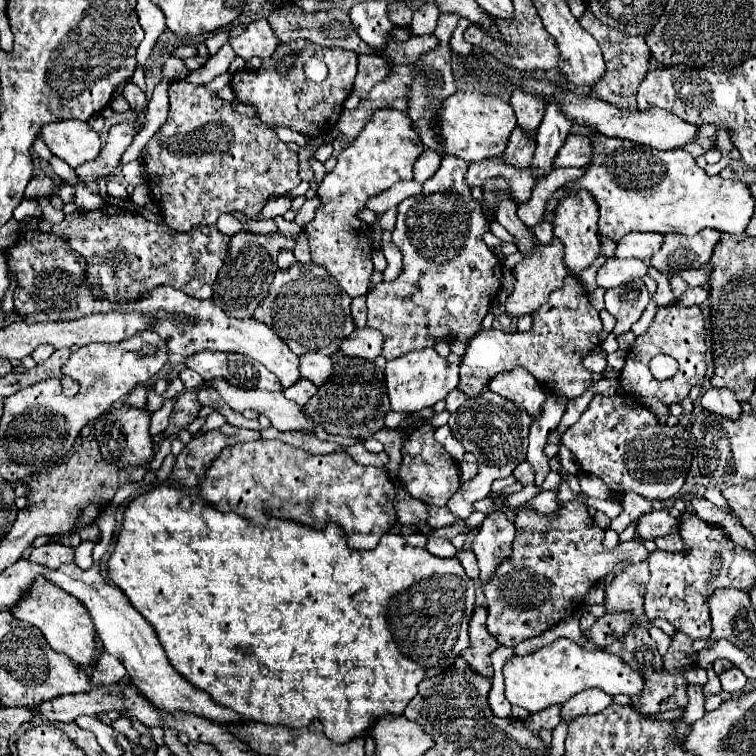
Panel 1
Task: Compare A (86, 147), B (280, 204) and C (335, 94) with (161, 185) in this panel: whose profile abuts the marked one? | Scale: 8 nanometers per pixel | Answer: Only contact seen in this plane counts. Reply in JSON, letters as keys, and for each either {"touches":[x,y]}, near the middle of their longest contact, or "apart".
{"A":"apart","B":{"touches":[262,208]},"C":{"touches":[264,124]}}

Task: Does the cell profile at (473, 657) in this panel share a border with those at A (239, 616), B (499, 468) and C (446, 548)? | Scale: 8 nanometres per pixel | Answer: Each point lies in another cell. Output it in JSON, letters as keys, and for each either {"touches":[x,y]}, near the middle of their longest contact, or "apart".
{"A":{"touches":[467,630]},"B":"apart","C":"apart"}

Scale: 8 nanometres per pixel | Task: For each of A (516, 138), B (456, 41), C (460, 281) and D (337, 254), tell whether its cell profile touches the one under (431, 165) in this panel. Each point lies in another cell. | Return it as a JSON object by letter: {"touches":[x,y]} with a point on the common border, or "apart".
{"A":"apart","B":"apart","C":{"touches":[435,171]},"D":{"touches":[414,162]}}

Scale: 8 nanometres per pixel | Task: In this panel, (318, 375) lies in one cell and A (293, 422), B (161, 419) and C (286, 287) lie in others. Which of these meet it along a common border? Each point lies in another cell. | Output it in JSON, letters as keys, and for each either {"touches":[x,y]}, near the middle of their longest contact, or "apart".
{"A":"apart","B":"apart","C":{"touches":[316,351]}}

